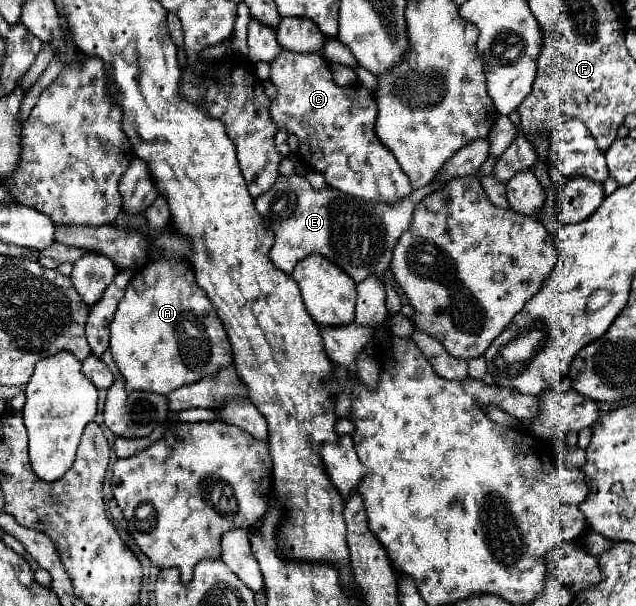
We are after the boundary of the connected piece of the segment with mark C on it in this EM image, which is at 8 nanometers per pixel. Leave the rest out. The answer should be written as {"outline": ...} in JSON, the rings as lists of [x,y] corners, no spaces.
{"outline":[[[284,49],[270,63],[270,81],[278,91],[270,103],[272,121],[278,129],[298,137],[302,161],[322,173],[328,187],[366,201],[396,203],[408,197],[412,187],[406,173],[374,133],[378,107],[366,87],[358,83],[340,87],[332,81],[324,57]]]}

